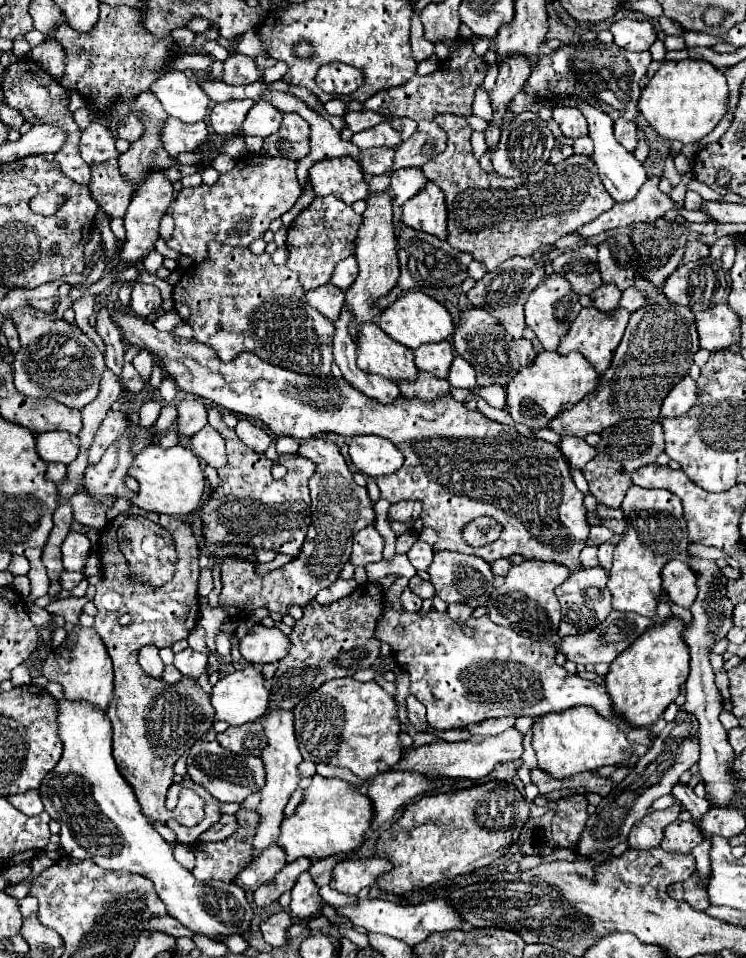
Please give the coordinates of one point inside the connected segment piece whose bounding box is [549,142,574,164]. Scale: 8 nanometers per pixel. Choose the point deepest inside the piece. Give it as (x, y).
(559, 152)

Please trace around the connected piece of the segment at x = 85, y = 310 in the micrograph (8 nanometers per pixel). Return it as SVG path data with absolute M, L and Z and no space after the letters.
M83 296L77 304L73 304L75 310L75 324L77 328L93 340L93 344L105 354L105 342L101 340L101 336L97 334L97 330L89 324L89 316L95 312L95 296Z

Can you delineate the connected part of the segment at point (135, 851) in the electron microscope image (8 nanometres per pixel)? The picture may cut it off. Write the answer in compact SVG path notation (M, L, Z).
M61 700L61 702L59 702L59 718L57 718L57 722L59 722L59 738L61 738L63 744L65 744L65 746L63 746L63 756L61 756L61 760L57 762L57 766L55 766L55 768L45 776L45 780L41 782L39 794L41 794L41 800L43 800L43 804L45 804L47 814L49 814L53 820L57 820L57 822L61 824L61 844L63 844L63 848L65 848L65 854L75 856L75 858L89 858L89 860L93 860L95 864L99 864L101 868L105 868L105 870L127 870L127 872L135 872L135 874L141 874L141 876L153 880L157 894L161 896L161 900L163 900L165 906L167 906L167 912L169 912L175 920L179 920L183 926L191 928L193 932L205 934L205 936L209 936L209 938L215 940L217 934L241 934L241 932L249 930L249 924L251 924L251 918L253 918L253 910L251 910L251 906L249 906L249 902L247 902L247 898L245 898L245 892L243 892L235 882L225 884L225 882L219 882L219 880L197 880L187 868L183 868L183 866L173 858L171 846L155 832L155 828L149 824L147 816L143 816L143 812L141 812L141 808L139 808L139 802L137 802L137 798L135 798L133 788L131 788L129 782L121 776L121 772L117 770L117 764L115 764L113 756L111 756L111 724L109 724L109 720L107 720L107 714L105 714L105 712L95 712L95 708L89 708L89 704L73 704L73 702L69 702L69 700Z

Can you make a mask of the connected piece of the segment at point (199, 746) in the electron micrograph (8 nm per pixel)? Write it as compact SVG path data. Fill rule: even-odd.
M217 740L213 742L195 742L187 756L187 772L193 782L205 786L219 802L237 802L241 804L249 794L261 790L265 786L265 766L257 756L237 756L225 748Z

